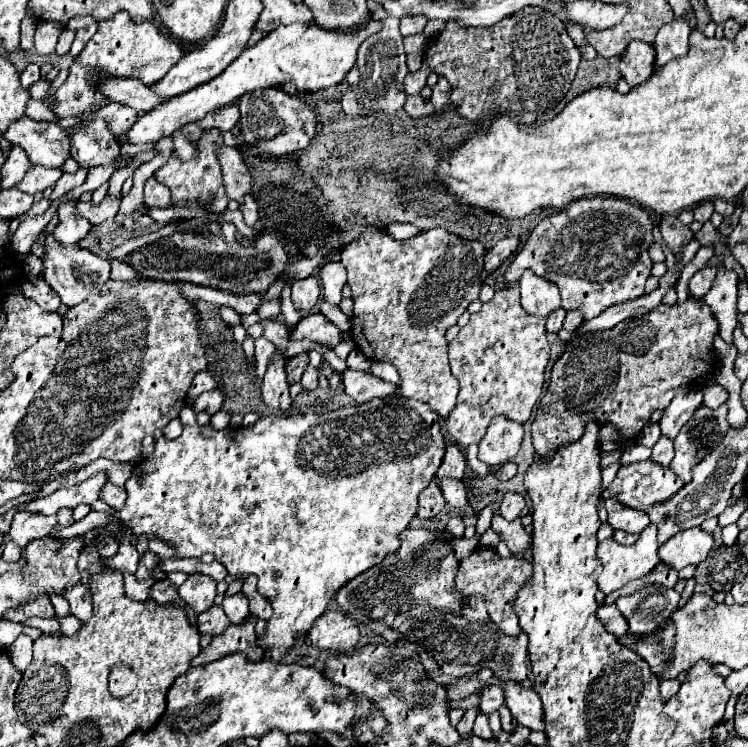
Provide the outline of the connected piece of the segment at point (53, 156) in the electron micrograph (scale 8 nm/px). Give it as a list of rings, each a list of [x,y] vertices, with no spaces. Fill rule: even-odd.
[[[26,115],[8,127],[4,137],[12,145],[20,145],[32,165],[60,167],[70,153],[70,139],[62,127],[48,121],[32,121]]]

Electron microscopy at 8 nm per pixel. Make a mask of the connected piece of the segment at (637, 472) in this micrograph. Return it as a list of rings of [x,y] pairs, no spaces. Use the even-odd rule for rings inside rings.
[[[640,461],[640,463],[630,463],[630,465],[622,465],[620,467],[616,479],[606,489],[606,499],[614,497],[614,499],[618,499],[620,503],[624,503],[624,505],[628,505],[632,509],[646,511],[648,507],[652,507],[656,503],[668,501],[682,487],[684,487],[684,481],[680,481],[680,477],[676,477],[676,473],[672,473],[670,467],[656,465],[654,461]]]

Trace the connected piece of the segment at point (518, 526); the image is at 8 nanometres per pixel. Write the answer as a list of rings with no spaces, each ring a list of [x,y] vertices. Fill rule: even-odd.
[[[498,513],[492,517],[492,529],[498,533],[502,541],[508,543],[510,551],[514,555],[524,555],[532,547],[532,535],[526,533],[524,525],[520,519],[516,521],[506,521]]]

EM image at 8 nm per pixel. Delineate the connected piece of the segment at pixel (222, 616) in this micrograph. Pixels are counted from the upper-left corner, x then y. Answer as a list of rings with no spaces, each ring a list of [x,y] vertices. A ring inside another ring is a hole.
[[[212,605],[208,611],[204,611],[198,619],[200,633],[210,633],[210,635],[220,635],[228,629],[230,621],[220,605]]]

